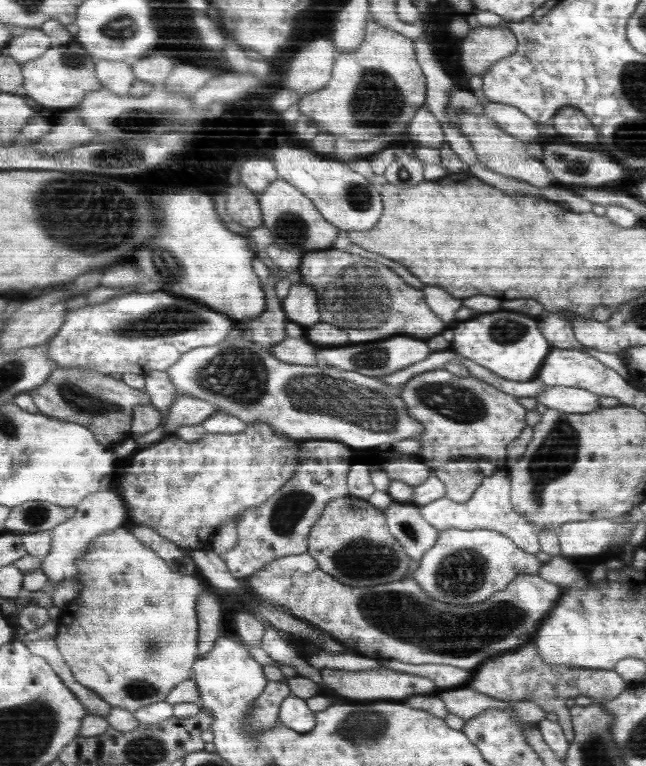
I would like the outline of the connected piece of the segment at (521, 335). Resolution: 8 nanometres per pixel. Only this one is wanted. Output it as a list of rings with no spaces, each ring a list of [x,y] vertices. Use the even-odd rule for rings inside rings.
[[[492,312],[492,314],[484,314],[484,316],[478,316],[474,320],[468,320],[468,322],[462,322],[454,328],[454,340],[450,344],[458,354],[469,358],[476,362],[480,366],[506,378],[506,380],[514,380],[516,382],[528,382],[528,380],[534,380],[537,378],[538,370],[542,370],[544,358],[548,356],[550,352],[550,344],[548,340],[543,336],[543,332],[538,330],[538,324],[536,320],[528,318],[528,316],[522,316],[518,312]]]

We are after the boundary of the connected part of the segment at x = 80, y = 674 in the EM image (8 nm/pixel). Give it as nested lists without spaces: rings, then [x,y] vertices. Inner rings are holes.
[[[120,527],[118,530],[103,534],[103,536],[100,536],[99,539],[94,541],[91,545],[92,547],[90,547],[90,551],[86,551],[86,555],[80,557],[80,578],[78,578],[78,580],[80,584],[84,586],[84,589],[81,590],[78,598],[66,606],[66,614],[62,614],[62,617],[58,620],[58,635],[56,639],[58,639],[58,645],[60,645],[60,652],[64,653],[64,657],[66,657],[68,664],[72,666],[72,670],[78,681],[100,693],[102,698],[112,706],[124,707],[132,712],[136,712],[140,710],[140,708],[147,707],[148,705],[166,701],[176,687],[193,677],[194,667],[200,656],[200,596],[206,592],[206,588],[210,590],[212,587],[214,594],[221,600],[228,598],[233,592],[217,587],[216,585],[208,585],[210,582],[204,580],[204,577],[199,574],[186,575],[175,572],[171,564],[168,564],[163,556],[160,556],[156,550],[148,548],[148,546],[142,542],[142,540],[139,540],[139,538],[135,536],[135,533],[132,534],[132,532],[132,530],[126,530],[126,528]]]

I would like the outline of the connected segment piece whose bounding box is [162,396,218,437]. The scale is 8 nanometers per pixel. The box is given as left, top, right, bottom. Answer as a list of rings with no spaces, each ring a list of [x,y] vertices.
[[[192,396],[179,397],[162,424],[166,430],[166,437],[177,436],[182,426],[202,424],[216,412],[218,408],[204,400]]]

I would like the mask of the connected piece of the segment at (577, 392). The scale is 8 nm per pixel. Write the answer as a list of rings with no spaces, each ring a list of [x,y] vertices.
[[[546,385],[546,389],[535,398],[546,409],[562,410],[562,412],[572,414],[586,414],[599,408],[602,409],[598,403],[599,397],[582,388]]]

